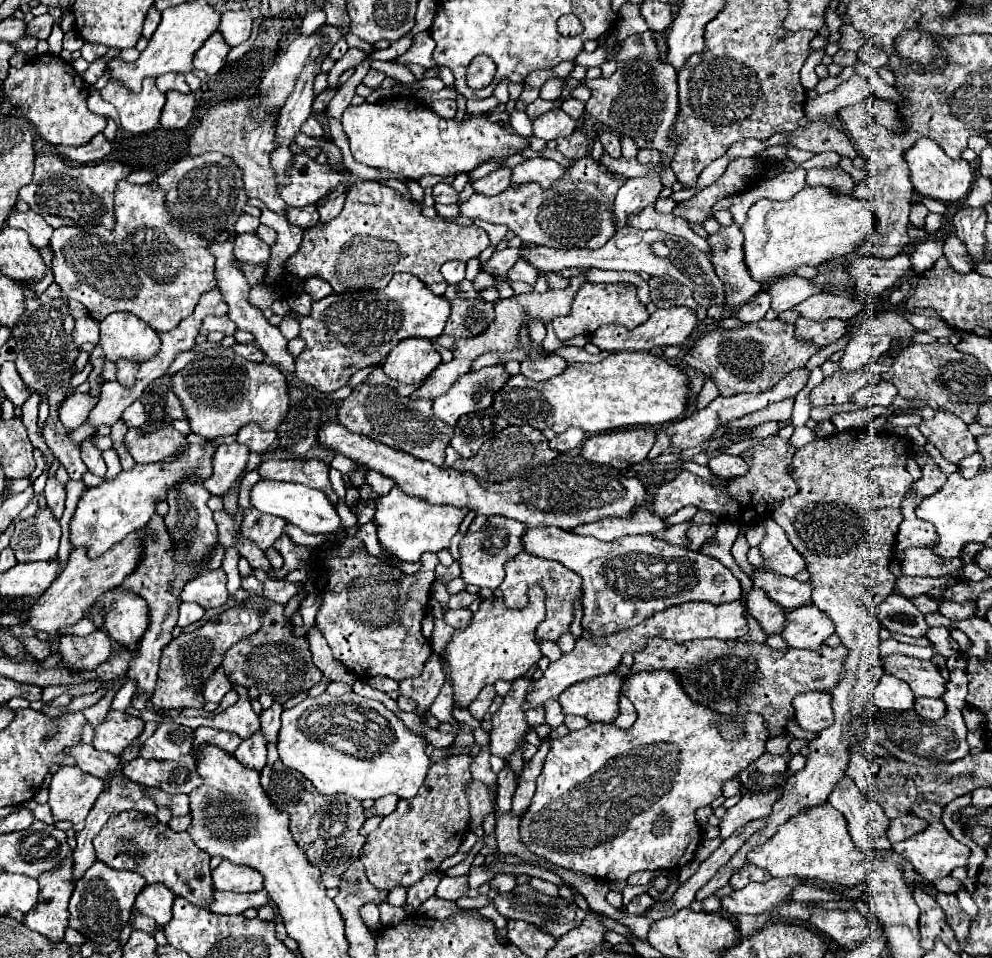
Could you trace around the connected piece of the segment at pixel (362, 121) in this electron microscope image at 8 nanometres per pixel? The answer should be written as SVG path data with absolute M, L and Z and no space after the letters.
M397 97L393 103L363 103L361 107L349 105L343 113L343 129L349 137L355 161L381 171L389 171L401 179L419 181L423 175L457 175L473 171L483 161L493 157L515 155L527 147L525 137L513 129L503 129L487 117L467 117L463 123L443 119L427 105Z

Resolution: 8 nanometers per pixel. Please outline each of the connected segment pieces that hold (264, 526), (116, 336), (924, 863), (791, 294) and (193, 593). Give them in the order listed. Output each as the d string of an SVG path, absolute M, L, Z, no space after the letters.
M255 507L243 509L243 523L241 523L241 535L243 539L253 541L259 545L261 551L267 551L275 545L275 541L285 535L287 521L281 517L271 517L267 513L257 511Z
M111 313L101 321L99 339L109 361L135 361L145 363L159 353L159 335L139 317L131 313Z
M937 821L937 823L931 823L927 831L915 835L915 837L909 837L901 843L897 843L893 847L895 853L899 853L903 859L907 859L915 871L919 873L919 877L925 881L925 883L935 883L947 875L951 875L951 871L955 867L965 867L967 865L967 859L969 859L969 847L965 847L963 843L959 843L957 839L953 839L953 835L947 831L947 827Z
M783 277L775 281L775 285L765 285L765 289L771 293L771 309L777 313L793 309L803 299L819 293L819 289L803 277Z
M223 569L197 575L193 581L185 583L181 591L181 599L199 603L203 609L221 609L227 603L225 583L227 583L227 575Z

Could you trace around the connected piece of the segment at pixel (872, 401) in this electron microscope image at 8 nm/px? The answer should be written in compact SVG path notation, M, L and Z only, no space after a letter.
M879 381L877 385L867 385L867 387L859 389L859 391L851 397L851 401L857 403L857 405L861 405L861 407L873 407L873 405L883 405L883 407L887 407L887 405L893 403L895 397L897 397L895 385L891 385L891 383L887 383L887 381Z

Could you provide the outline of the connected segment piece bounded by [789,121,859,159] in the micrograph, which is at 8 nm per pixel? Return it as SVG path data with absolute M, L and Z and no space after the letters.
M815 121L809 123L807 129L797 129L789 141L789 145L797 149L805 149L811 153L823 153L823 151L835 151L843 157L855 159L859 151L855 151L853 143L847 139L843 131L837 131L829 123Z

